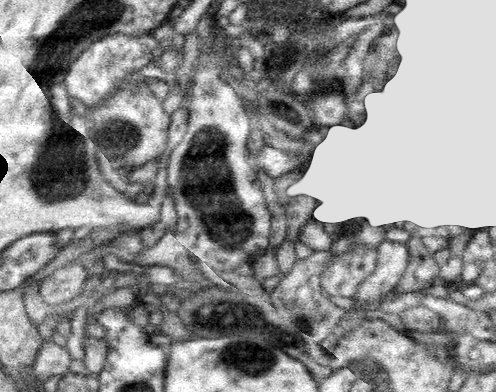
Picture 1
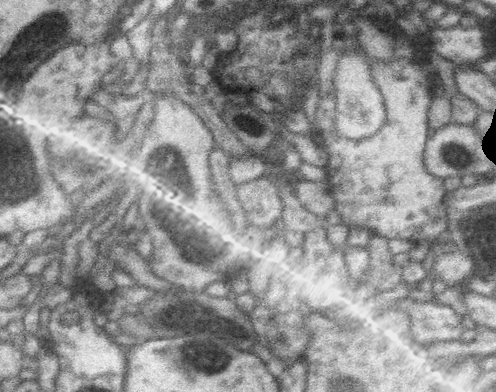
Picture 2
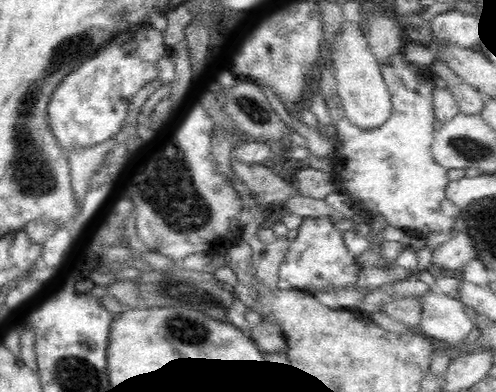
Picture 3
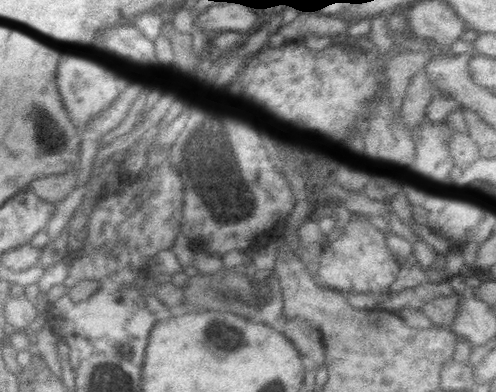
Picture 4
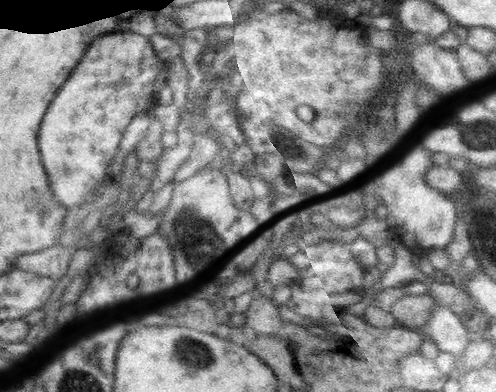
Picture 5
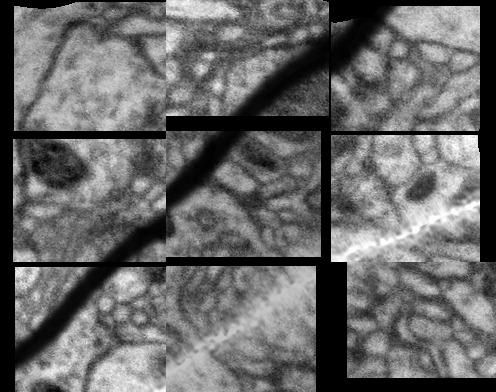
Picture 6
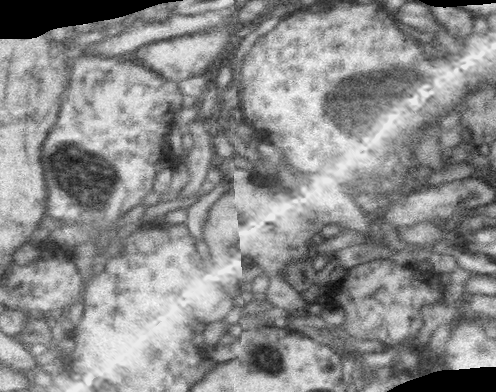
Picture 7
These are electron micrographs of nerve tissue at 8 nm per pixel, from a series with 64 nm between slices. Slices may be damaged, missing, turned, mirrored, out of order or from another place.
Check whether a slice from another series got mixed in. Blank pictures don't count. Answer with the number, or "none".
none

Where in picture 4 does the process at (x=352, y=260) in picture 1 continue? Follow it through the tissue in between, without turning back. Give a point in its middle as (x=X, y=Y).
(x=361, y=261)

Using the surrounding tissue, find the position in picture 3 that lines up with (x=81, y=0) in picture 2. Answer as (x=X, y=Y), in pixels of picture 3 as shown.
(x=117, y=13)

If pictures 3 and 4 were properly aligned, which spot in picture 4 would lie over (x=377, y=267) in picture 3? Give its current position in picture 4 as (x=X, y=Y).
(x=413, y=269)

